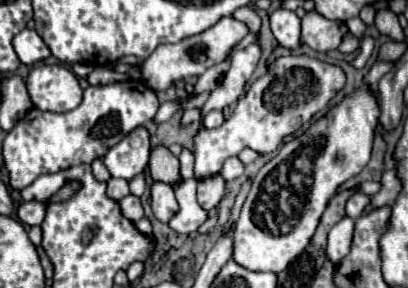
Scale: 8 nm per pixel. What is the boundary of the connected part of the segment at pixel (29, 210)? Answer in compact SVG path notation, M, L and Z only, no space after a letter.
M31 200L31 202L23 202L23 204L19 206L17 214L19 214L19 220L21 220L23 224L37 226L37 224L41 224L43 218L45 218L45 204L35 202L35 200Z

